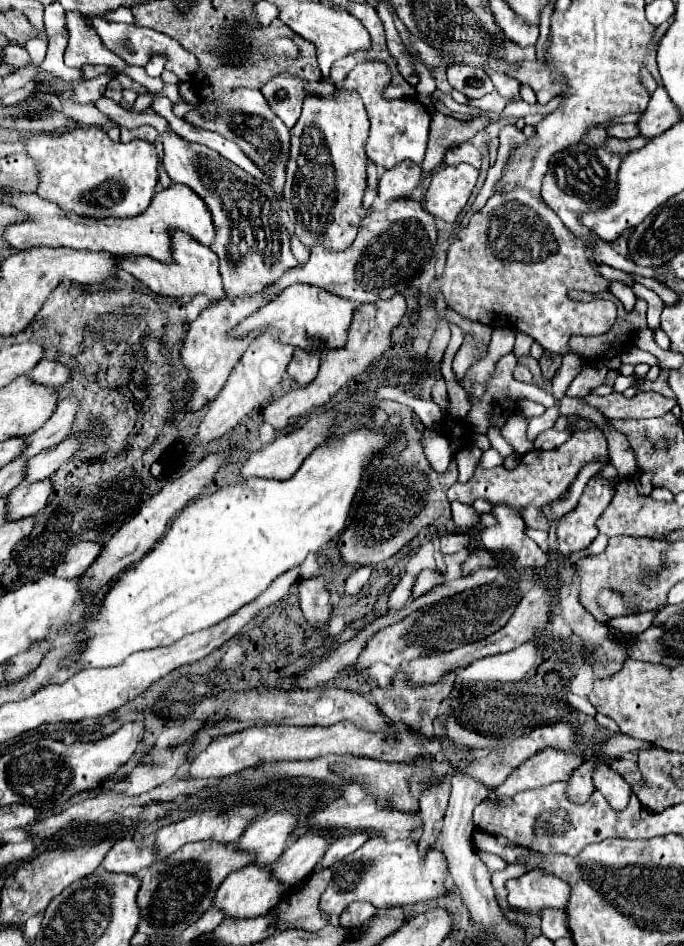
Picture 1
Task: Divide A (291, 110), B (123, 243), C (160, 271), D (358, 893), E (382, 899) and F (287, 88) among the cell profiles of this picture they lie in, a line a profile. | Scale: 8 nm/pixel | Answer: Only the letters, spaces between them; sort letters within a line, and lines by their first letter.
A F
B
C
D E

